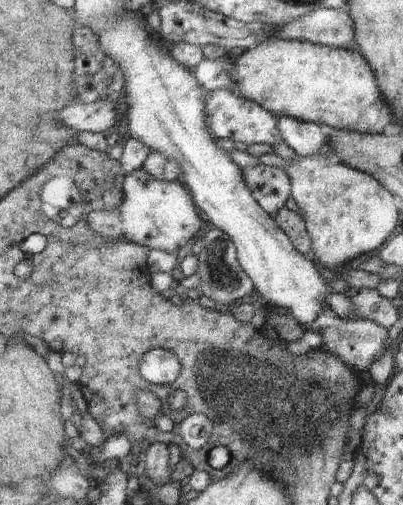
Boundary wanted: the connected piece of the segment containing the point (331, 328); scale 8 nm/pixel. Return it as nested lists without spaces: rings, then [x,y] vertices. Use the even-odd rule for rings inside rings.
[[[327,306],[312,323],[297,324],[303,331],[311,330],[320,334],[322,348],[356,372],[367,370],[371,364],[369,357],[383,348],[383,328],[365,319],[342,319]]]

